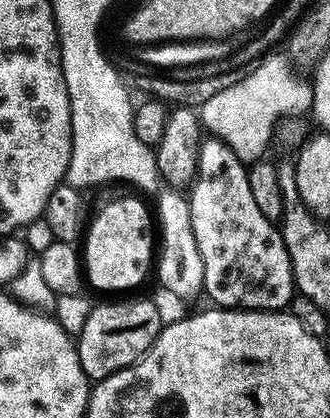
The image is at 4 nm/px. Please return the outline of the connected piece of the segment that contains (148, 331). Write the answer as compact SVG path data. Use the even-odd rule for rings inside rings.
M135 297L132 301L119 300L123 299L107 299L104 305L96 304L77 339L81 367L92 382L103 381L111 373L134 365L149 351L165 324L165 318L153 302L143 297Z

